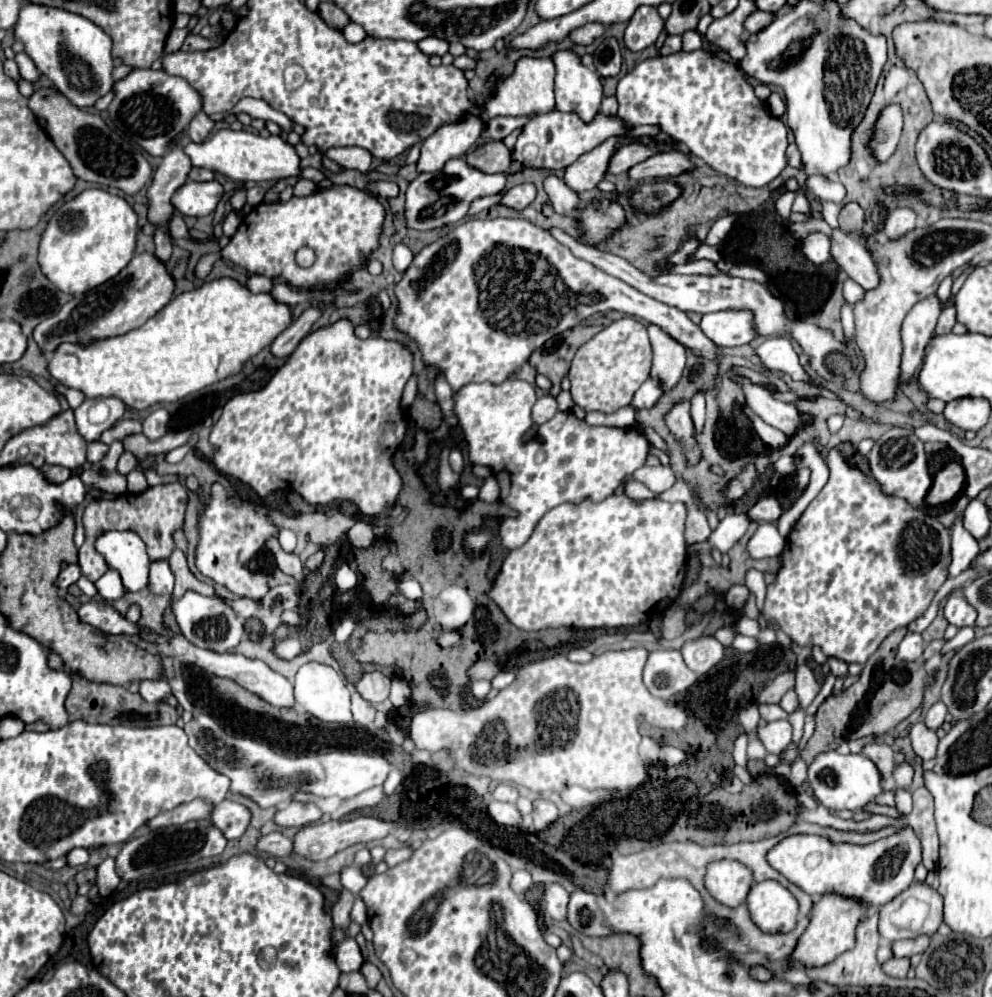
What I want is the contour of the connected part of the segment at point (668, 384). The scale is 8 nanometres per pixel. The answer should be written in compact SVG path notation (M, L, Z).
M648 325L648 335L654 347L650 377L658 379L664 391L672 391L682 379L682 371L686 367L686 349L656 325Z

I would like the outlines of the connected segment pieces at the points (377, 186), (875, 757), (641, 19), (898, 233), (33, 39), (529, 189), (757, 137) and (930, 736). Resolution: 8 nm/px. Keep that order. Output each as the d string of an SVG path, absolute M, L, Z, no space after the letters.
M378 181L378 183L372 183L370 185L370 191L376 191L384 199L390 199L390 197L398 197L400 195L400 187L394 181Z
M866 745L866 749L862 751L868 759L872 759L882 775L882 781L888 781L892 777L892 771L894 771L894 751L890 749L890 745Z
M644 5L630 19L624 31L624 45L630 51L642 51L656 43L662 27L664 27L664 21L660 19L656 7Z
M898 207L894 209L886 223L884 223L884 237L890 241L898 241L900 237L904 237L906 233L910 233L916 227L916 213L912 209L906 207Z
M24 3L16 23L16 39L24 43L26 53L36 63L38 71L46 75L76 107L94 107L94 103L114 87L112 39L84 17L62 9Z
M522 183L518 187L504 189L500 205L506 205L506 207L516 209L516 211L522 211L524 207L528 207L534 201L534 197L536 197L536 187L532 183Z
M698 49L698 51L678 51L672 55L656 55L638 63L632 71L628 71L616 91L616 99L620 103L618 117L622 117L628 125L656 125L662 133L670 135L674 141L682 143L692 155L704 159L712 169L748 185L748 187L764 187L774 181L782 169L788 165L786 157L786 125L772 117L766 105L754 95L752 85L740 67L728 59L720 59L718 55Z
M922 721L914 723L910 727L910 743L912 743L912 749L918 757L922 757L924 761L932 759L936 755L936 749L938 749L938 737L934 731L930 731Z

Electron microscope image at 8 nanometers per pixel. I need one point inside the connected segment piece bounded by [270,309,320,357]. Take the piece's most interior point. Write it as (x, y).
(287, 341)

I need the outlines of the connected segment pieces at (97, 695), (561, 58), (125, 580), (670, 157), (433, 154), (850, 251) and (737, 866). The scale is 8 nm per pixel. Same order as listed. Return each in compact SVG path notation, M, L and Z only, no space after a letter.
M70 671L72 689L66 697L66 713L68 721L84 719L88 723L106 723L106 725L128 725L128 727L154 727L168 725L168 705L166 703L146 703L138 693L130 693L124 687L94 683L86 677Z
M556 51L554 53L554 65L556 65L556 109L558 111L572 111L578 113L584 121L592 121L594 115L600 109L602 101L602 81L596 71L586 67L582 59L572 51Z
M104 531L94 541L96 551L104 557L106 565L120 573L122 585L128 593L148 587L150 557L146 543L134 531Z
M684 149L674 151L660 151L650 155L646 161L636 163L628 169L630 181L642 179L658 179L658 177L676 177L684 171L692 169L692 157Z
M466 117L458 125L444 125L438 133L432 133L420 147L420 159L416 163L418 173L438 171L450 159L464 157L478 141L484 129L484 121L478 117Z
M834 229L830 239L832 239L832 257L840 265L840 269L848 273L848 277L866 291L876 289L880 283L880 273L868 249L850 235L846 235L842 229Z
M714 861L708 865L706 889L716 901L728 907L742 905L752 885L752 871L740 861Z

